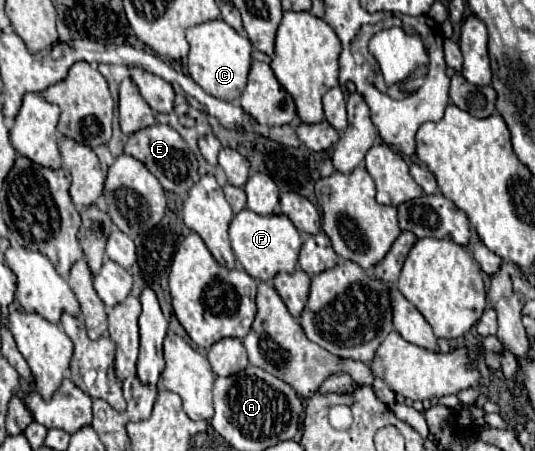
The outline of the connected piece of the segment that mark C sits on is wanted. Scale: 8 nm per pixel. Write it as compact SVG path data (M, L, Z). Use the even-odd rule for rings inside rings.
M223 19L215 21L205 21L195 27L187 29L187 41L189 41L189 61L187 69L189 75L195 83L203 87L205 93L223 99L223 101L233 101L241 97L245 83L247 83L247 73L251 69L251 51L253 45L251 41L237 33L231 25L227 25Z

